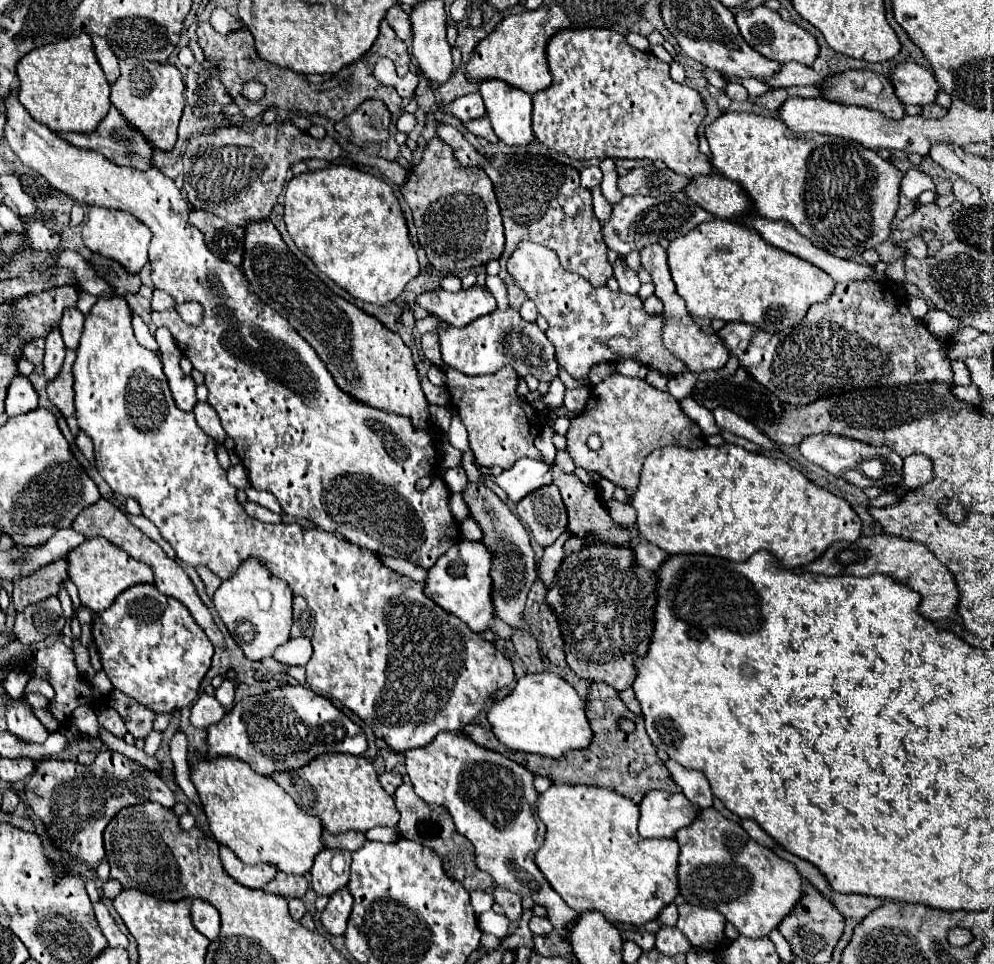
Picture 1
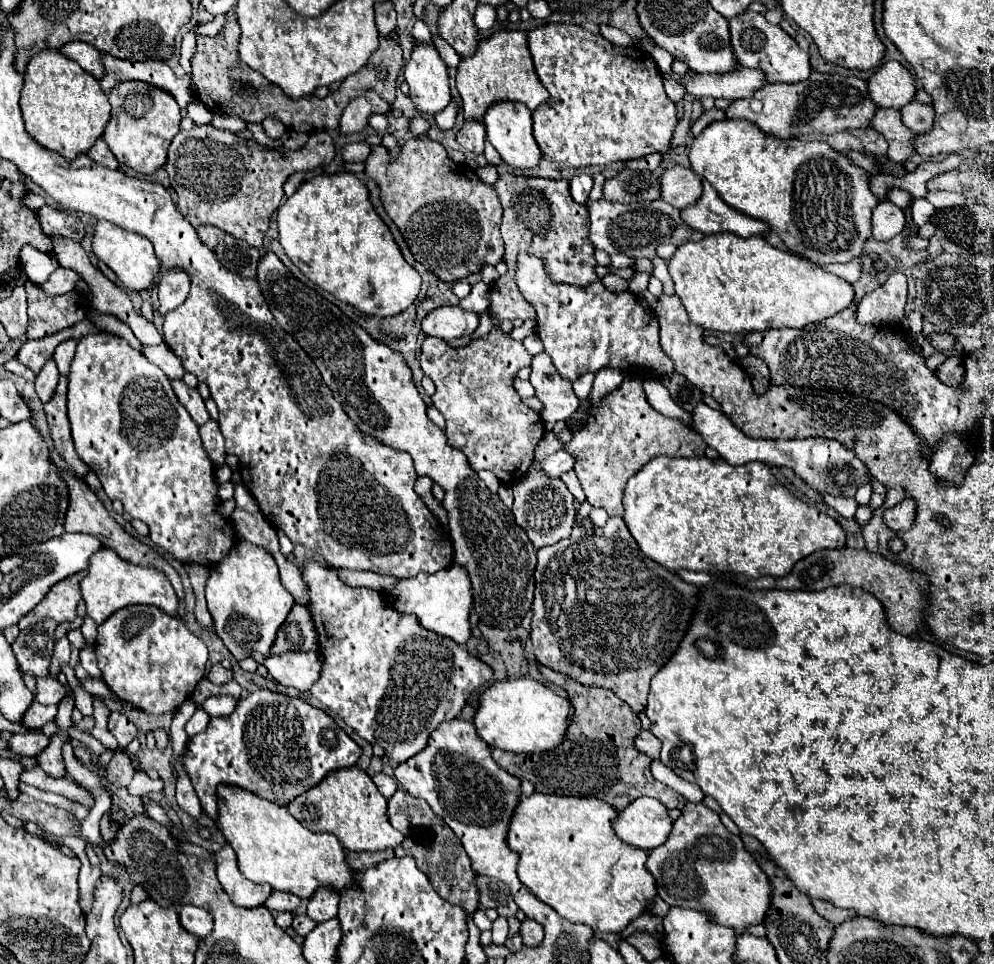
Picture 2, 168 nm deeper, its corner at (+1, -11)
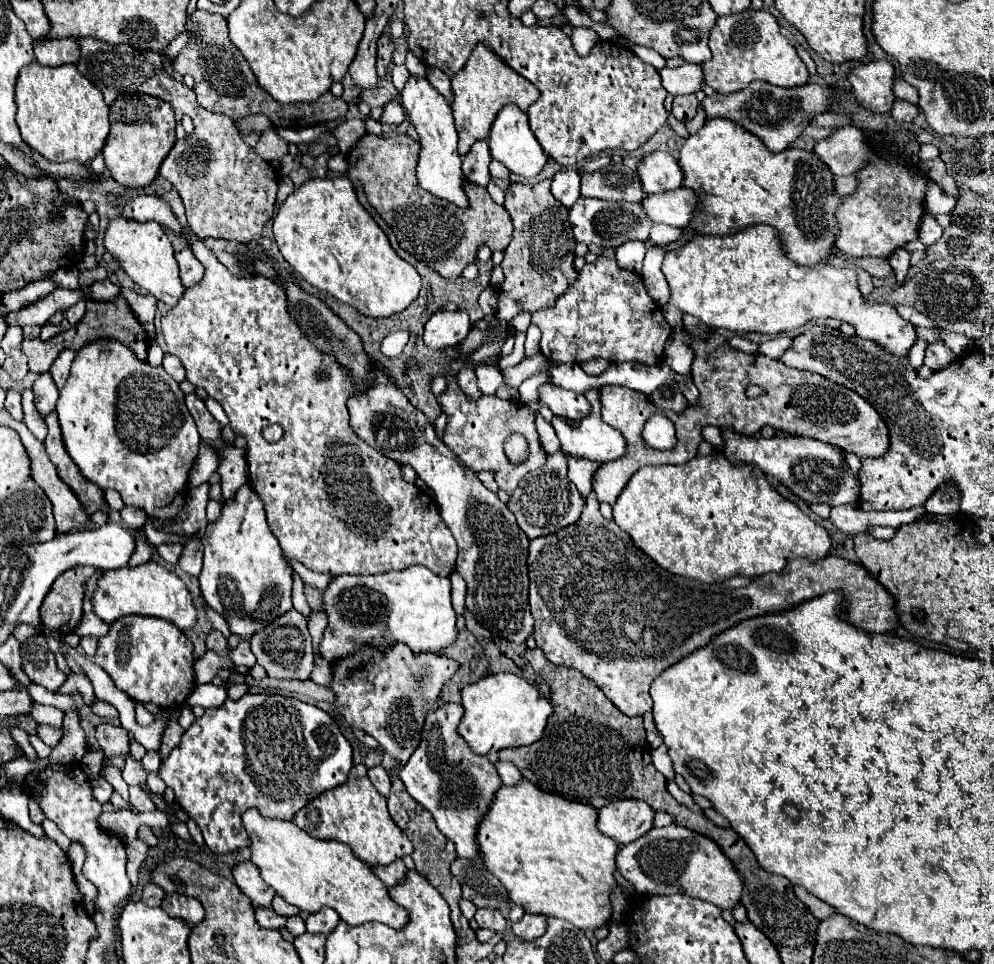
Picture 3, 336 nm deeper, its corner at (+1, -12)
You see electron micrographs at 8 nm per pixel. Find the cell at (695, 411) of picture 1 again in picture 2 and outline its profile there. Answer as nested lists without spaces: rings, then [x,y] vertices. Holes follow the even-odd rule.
[[[700,402],[694,408],[694,430],[702,434],[706,444],[714,448],[726,462],[730,464],[746,464],[750,460],[760,460],[770,466],[782,466],[794,470],[812,490],[826,492],[830,496],[846,496],[854,498],[860,482],[870,480],[868,468],[854,458],[840,442],[828,438],[804,438],[804,440],[764,440],[764,438],[748,438],[740,428],[736,428],[720,410],[710,408]]]

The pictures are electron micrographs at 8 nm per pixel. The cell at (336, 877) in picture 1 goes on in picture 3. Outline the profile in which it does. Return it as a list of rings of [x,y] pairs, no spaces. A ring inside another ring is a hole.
[[[322,907],[318,913],[312,913],[306,919],[306,929],[312,931],[312,933],[324,933],[324,935],[328,935],[332,931],[332,927],[338,925],[338,921],[340,921],[340,917],[336,915],[334,909]]]

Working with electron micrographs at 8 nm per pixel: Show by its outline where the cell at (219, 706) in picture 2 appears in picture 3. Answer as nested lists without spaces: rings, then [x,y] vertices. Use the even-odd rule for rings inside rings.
[[[196,685],[192,695],[188,697],[188,703],[194,707],[194,705],[202,705],[204,709],[216,709],[220,707],[220,703],[226,701],[226,689],[224,687],[218,687],[218,685]]]

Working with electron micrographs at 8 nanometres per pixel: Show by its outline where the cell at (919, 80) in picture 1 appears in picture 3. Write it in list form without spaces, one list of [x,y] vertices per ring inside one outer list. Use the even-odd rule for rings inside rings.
[[[872,61],[852,69],[848,75],[856,101],[872,111],[888,113],[894,97],[894,65],[890,61]]]

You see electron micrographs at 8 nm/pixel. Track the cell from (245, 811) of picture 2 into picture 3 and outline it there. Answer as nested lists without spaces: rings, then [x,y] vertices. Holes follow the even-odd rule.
[[[248,809],[242,815],[244,829],[250,837],[250,861],[258,867],[260,877],[290,905],[296,905],[302,911],[316,913],[322,907],[332,907],[342,921],[348,925],[362,925],[366,921],[380,921],[390,927],[404,927],[408,921],[408,915],[402,907],[398,907],[386,893],[386,885],[372,873],[370,865],[360,861],[348,845],[342,845],[340,841],[324,841],[324,839],[314,839],[302,829],[294,825],[294,821],[282,821],[282,819],[268,819],[260,815],[260,811]]]

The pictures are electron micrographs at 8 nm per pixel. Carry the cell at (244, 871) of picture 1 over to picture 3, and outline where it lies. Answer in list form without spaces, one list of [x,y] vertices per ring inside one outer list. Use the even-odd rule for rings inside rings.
[[[238,863],[232,869],[232,875],[240,891],[246,893],[256,907],[270,907],[276,891],[262,881],[258,869],[252,863]]]

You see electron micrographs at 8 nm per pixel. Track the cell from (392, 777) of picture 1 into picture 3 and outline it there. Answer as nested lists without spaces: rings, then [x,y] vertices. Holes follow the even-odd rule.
[[[376,765],[368,771],[368,775],[370,775],[370,781],[374,783],[374,787],[386,797],[390,793],[390,775],[388,775],[388,771],[382,765]]]

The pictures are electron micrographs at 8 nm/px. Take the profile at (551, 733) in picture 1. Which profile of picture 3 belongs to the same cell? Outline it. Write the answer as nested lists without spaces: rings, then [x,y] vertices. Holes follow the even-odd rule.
[[[490,673],[476,683],[464,685],[462,705],[464,717],[458,725],[458,733],[466,739],[472,751],[480,755],[540,741],[548,715],[552,715],[550,699],[546,699],[536,685],[512,673]]]

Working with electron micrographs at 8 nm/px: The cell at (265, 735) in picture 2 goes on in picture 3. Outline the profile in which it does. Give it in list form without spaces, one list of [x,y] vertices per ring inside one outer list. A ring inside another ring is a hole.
[[[246,693],[238,701],[226,701],[218,709],[208,709],[182,735],[180,745],[160,765],[160,777],[174,789],[176,801],[192,817],[212,853],[230,853],[248,847],[242,827],[242,813],[256,807],[266,817],[292,819],[308,801],[320,793],[342,785],[352,769],[352,747],[340,733],[336,721],[322,709],[282,695]]]

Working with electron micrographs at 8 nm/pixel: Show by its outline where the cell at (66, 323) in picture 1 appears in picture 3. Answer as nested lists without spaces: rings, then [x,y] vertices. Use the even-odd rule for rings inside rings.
[[[72,349],[62,351],[62,353],[58,355],[58,359],[56,359],[56,361],[52,363],[52,367],[50,367],[50,373],[52,373],[54,383],[56,383],[56,387],[58,387],[58,389],[62,389],[62,387],[64,387],[64,383],[66,383],[66,379],[68,379],[72,359],[74,359],[74,351],[72,351]]]

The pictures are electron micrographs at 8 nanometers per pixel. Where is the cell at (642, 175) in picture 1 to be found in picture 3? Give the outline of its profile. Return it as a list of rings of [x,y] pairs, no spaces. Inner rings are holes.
[[[606,165],[596,173],[582,173],[582,195],[604,201],[632,201],[644,199],[640,177],[626,165]]]

